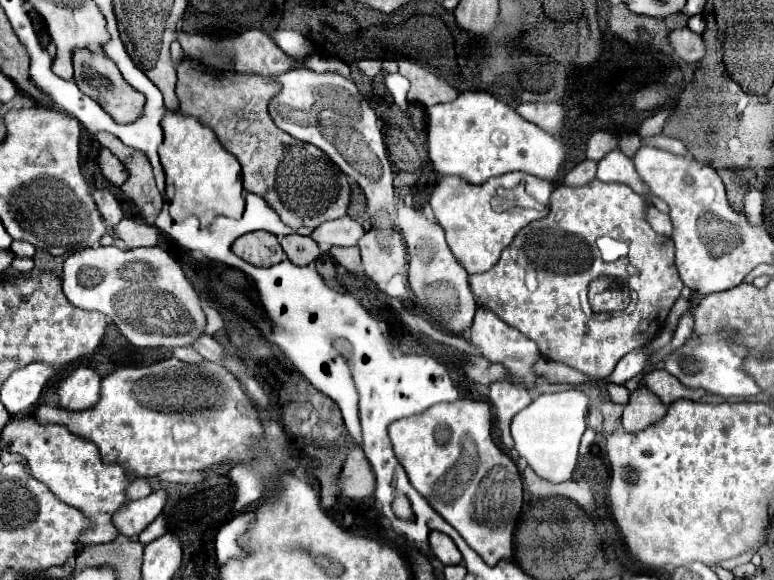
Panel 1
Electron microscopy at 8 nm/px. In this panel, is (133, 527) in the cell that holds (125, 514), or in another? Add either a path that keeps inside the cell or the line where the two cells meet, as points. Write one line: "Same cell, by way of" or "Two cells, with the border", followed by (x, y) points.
Same cell, by way of (125, 523)

